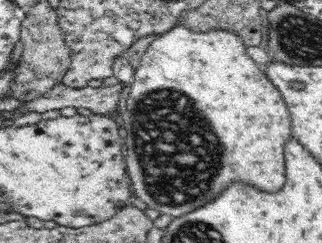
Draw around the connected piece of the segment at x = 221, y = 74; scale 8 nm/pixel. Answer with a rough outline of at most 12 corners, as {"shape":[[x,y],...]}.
{"shape":[[175,25],[122,101],[126,172],[178,217],[285,184],[290,112],[239,35]]}

